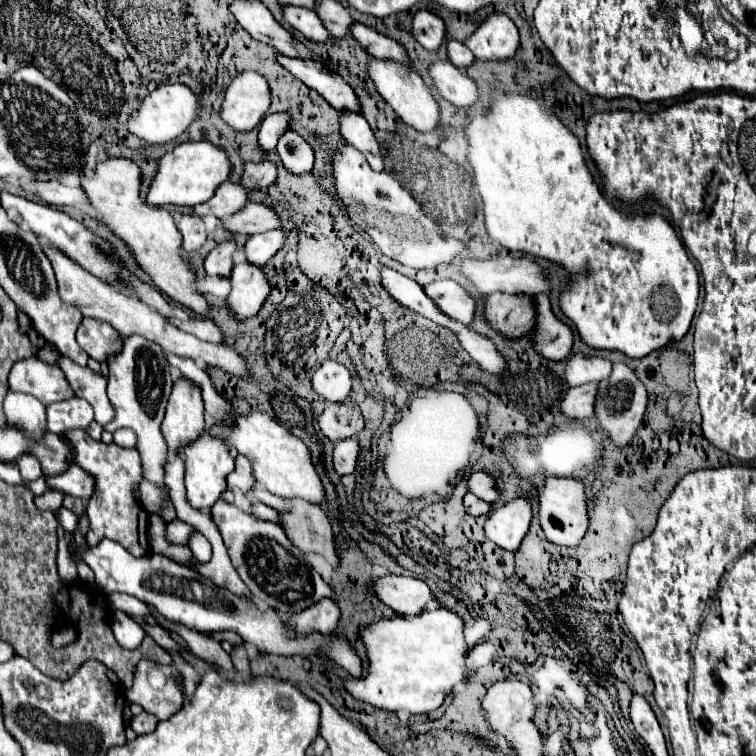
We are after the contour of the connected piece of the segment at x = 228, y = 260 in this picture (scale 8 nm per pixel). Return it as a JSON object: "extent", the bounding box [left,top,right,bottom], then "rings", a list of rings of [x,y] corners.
{"extent":[205,239,237,277],"rings":[[[233,239],[223,241],[217,245],[207,257],[205,257],[205,273],[207,275],[219,275],[219,277],[229,277],[231,267],[233,267],[233,253],[237,251],[237,245]]]}

